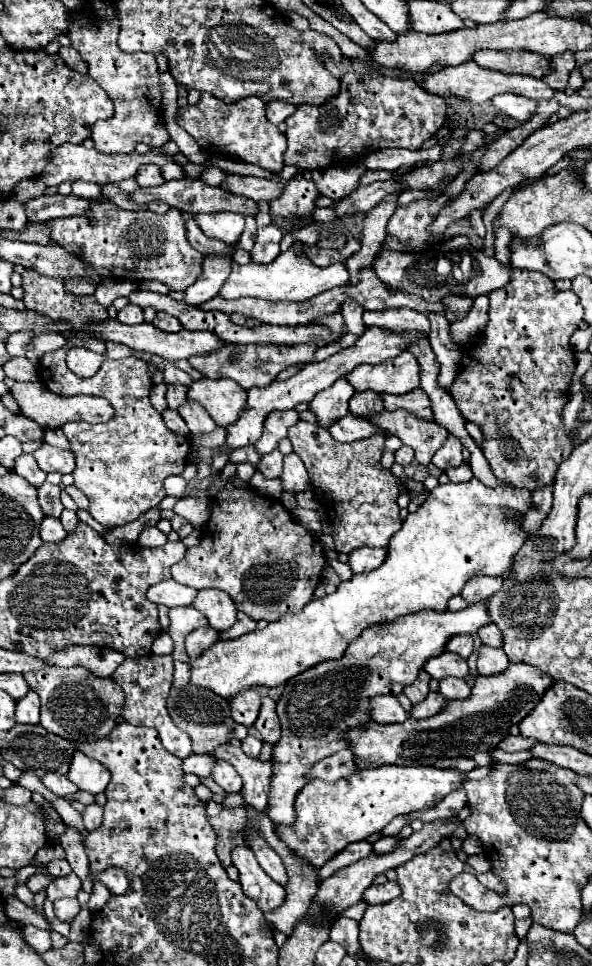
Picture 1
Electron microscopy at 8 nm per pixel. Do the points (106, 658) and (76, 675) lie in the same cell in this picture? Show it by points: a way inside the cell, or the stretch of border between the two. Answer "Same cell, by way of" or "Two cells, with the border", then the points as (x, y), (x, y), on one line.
Two cells, with the border (48, 665), (57, 665), (62, 667), (71, 667), (74, 665), (84, 666), (85, 668), (88, 668), (90, 671), (93, 671), (97, 676), (111, 677)

